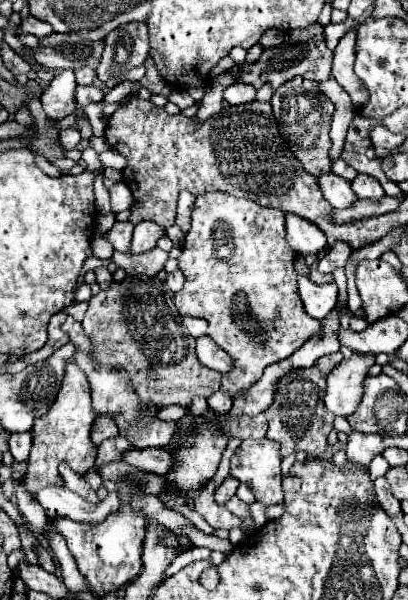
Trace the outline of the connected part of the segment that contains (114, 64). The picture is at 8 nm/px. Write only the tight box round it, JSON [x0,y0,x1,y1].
[96,22,148,88]

